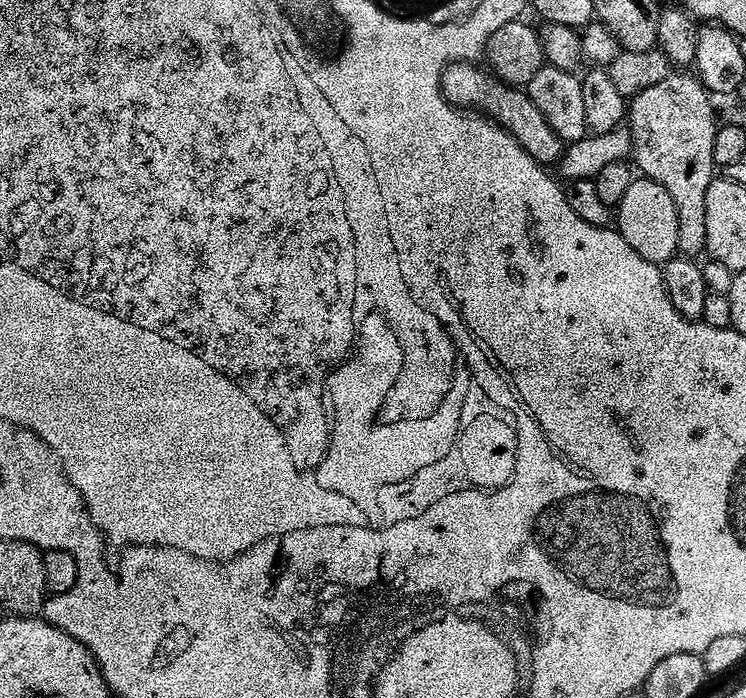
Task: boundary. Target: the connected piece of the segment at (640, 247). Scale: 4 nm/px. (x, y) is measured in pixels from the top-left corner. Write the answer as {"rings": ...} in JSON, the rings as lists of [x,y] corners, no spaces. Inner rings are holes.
{"rings":[[[647,178],[633,179],[626,198],[622,198],[619,208],[614,212],[614,224],[620,236],[630,242],[634,254],[642,254],[646,262],[663,266],[678,255],[678,210],[674,198],[658,182]]]}

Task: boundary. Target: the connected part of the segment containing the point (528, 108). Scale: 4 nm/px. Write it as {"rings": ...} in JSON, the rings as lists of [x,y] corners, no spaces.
{"rings":[[[475,63],[449,64],[440,79],[440,89],[444,100],[452,107],[471,110],[500,125],[516,139],[522,150],[526,150],[526,154],[530,154],[530,158],[534,158],[534,162],[545,166],[559,165],[566,151],[564,140],[558,138],[554,130],[550,130],[550,122],[542,118],[542,110],[534,106],[525,89],[509,88],[507,84],[496,79],[491,71],[483,72]]]}

